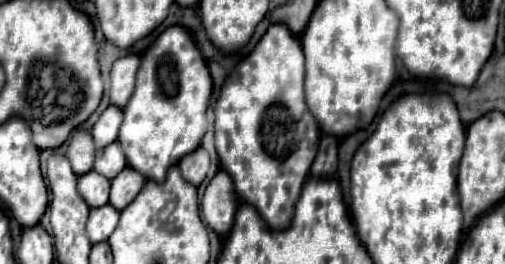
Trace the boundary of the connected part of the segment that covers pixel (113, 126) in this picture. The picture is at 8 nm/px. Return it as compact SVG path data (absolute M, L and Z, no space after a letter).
M109 104L103 110L103 114L99 116L99 120L95 122L95 126L91 130L97 148L105 148L107 144L111 144L111 142L117 140L117 132L119 132L119 126L121 126L121 118L123 118L123 112L121 112L119 106Z

